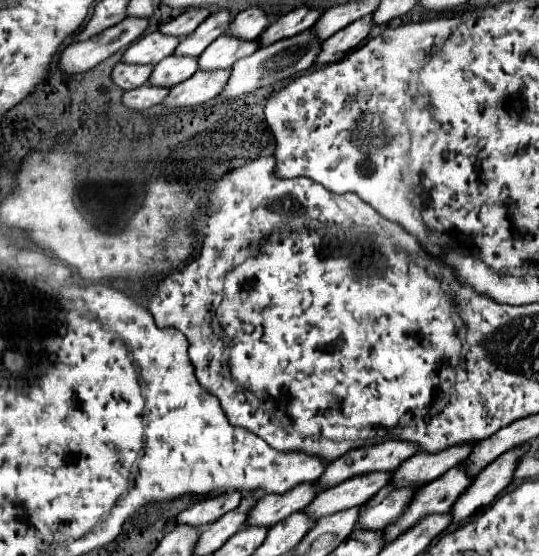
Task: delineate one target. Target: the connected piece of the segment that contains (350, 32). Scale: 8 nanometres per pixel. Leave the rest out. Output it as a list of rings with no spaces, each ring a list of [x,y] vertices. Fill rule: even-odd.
[[[364,16],[346,28],[338,30],[334,36],[330,36],[326,42],[322,42],[322,50],[316,58],[318,64],[330,64],[342,60],[350,50],[354,50],[372,30],[372,16]]]

